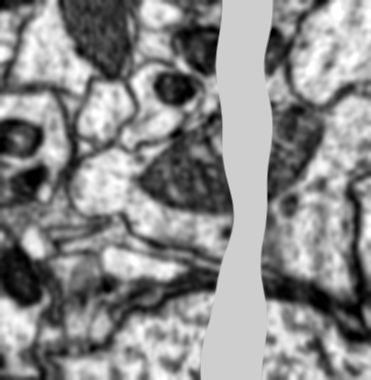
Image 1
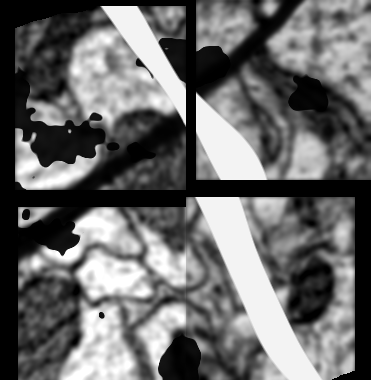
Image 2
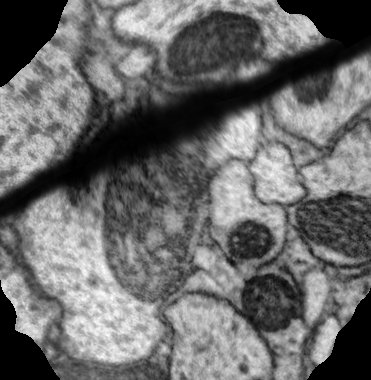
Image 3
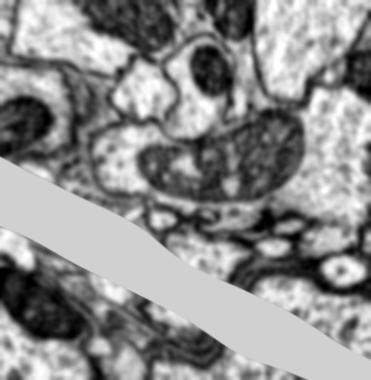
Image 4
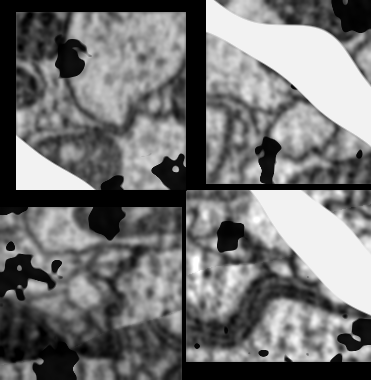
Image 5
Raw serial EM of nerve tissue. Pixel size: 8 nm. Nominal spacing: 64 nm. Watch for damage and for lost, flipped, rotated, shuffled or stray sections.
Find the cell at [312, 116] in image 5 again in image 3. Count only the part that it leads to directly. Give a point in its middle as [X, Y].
[275, 178]

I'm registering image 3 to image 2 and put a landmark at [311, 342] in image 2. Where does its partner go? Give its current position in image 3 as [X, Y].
[275, 20]

